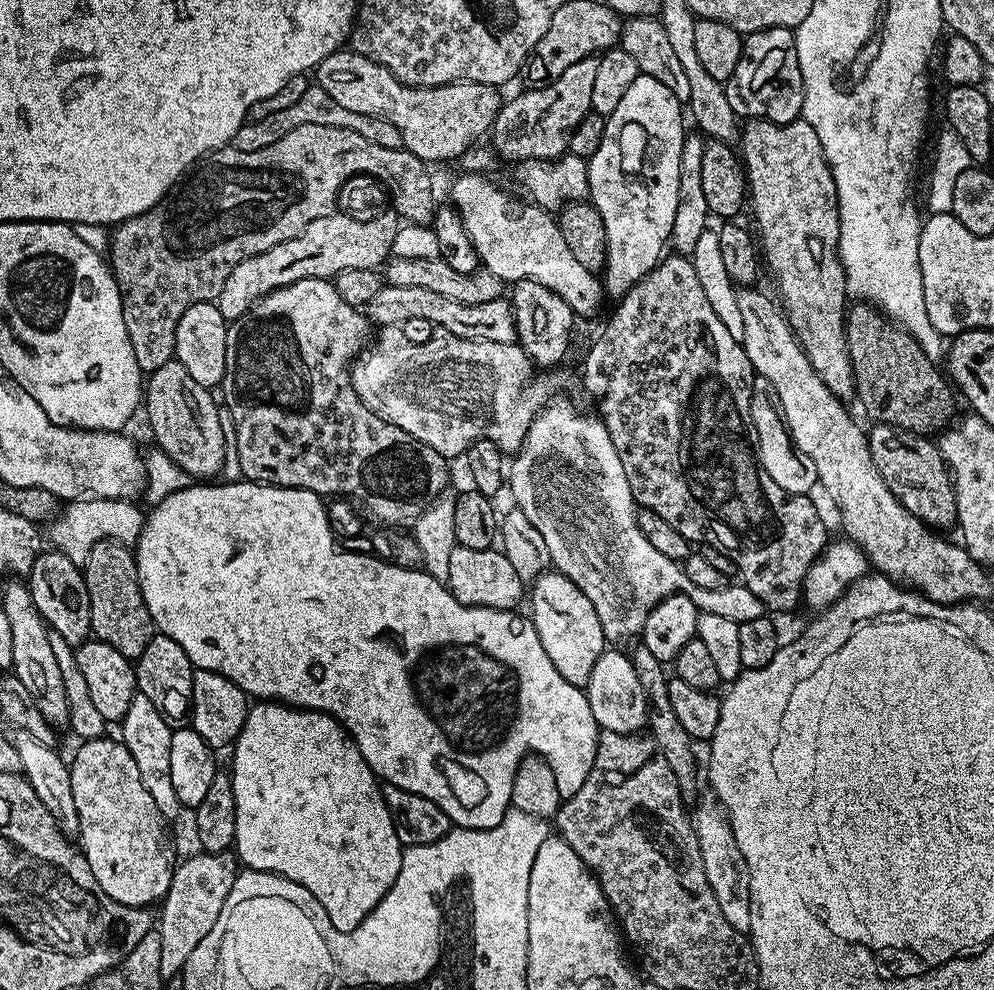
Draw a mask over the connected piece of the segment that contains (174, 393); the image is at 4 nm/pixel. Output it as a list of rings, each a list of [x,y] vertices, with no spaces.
[[[175,358],[166,362],[166,366],[158,366],[146,380],[146,391],[142,397],[143,403],[148,404],[148,424],[152,427],[152,436],[157,440],[159,451],[168,455],[181,473],[189,472],[192,478],[212,478],[216,471],[223,469],[224,460],[224,424],[220,421],[220,412],[212,401],[209,389],[203,384],[194,382],[190,378],[190,370],[182,366],[182,362]]]

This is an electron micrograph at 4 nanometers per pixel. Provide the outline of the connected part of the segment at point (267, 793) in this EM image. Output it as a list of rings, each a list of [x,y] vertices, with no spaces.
[[[260,702],[249,711],[244,729],[234,741],[236,753],[232,756],[232,776],[230,775],[230,787],[234,801],[234,819],[236,821],[236,839],[234,852],[240,855],[244,864],[249,864],[256,872],[277,872],[296,884],[301,884],[307,895],[322,909],[327,923],[340,932],[352,932],[368,916],[371,909],[383,900],[384,895],[392,889],[396,881],[396,875],[400,872],[400,857],[402,845],[396,837],[396,828],[392,824],[392,813],[389,805],[384,805],[384,800],[376,796],[380,792],[381,785],[371,766],[364,760],[364,755],[356,747],[355,743],[346,735],[345,729],[333,717],[315,710],[297,710],[292,706],[285,706],[280,702]]]

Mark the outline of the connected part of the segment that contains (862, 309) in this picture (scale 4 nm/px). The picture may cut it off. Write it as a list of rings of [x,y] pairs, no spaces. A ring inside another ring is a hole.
[[[856,302],[846,312],[846,335],[848,338],[848,357],[852,360],[854,388],[860,392],[864,408],[873,416],[872,420],[881,424],[892,425],[908,434],[926,434],[932,428],[932,420],[944,420],[952,408],[952,396],[948,393],[949,385],[945,377],[935,368],[933,357],[927,356],[920,348],[920,343],[903,327],[885,318],[871,303]]]

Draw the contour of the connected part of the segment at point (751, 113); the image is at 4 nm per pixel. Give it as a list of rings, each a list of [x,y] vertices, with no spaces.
[[[763,28],[761,32],[751,33],[743,41],[740,61],[732,77],[726,81],[726,91],[737,117],[769,120],[771,124],[791,124],[804,107],[804,79],[800,73],[795,35],[787,28]]]

